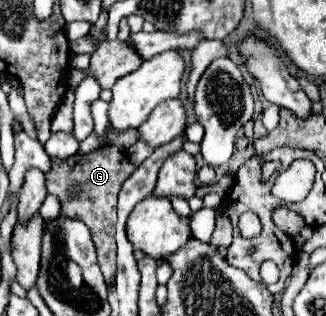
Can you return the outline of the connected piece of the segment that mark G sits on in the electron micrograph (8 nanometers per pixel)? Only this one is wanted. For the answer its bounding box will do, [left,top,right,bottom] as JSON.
[45,145,137,277]

